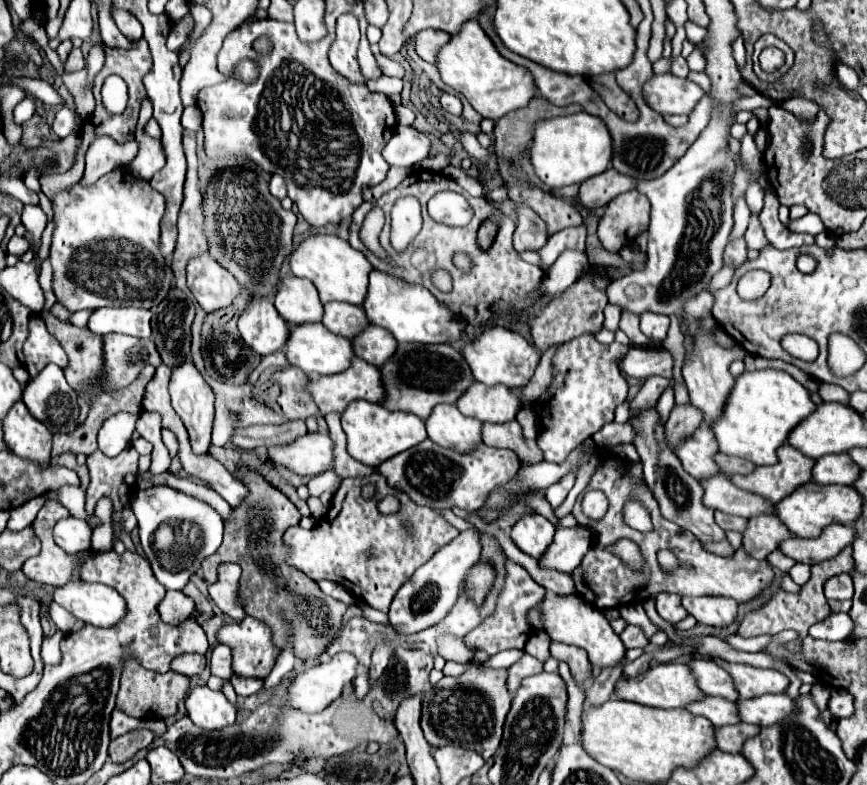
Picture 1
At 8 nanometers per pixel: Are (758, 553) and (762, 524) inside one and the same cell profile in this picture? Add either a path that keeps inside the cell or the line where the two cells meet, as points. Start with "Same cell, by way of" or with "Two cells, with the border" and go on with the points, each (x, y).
Same cell, by way of (765, 540)

